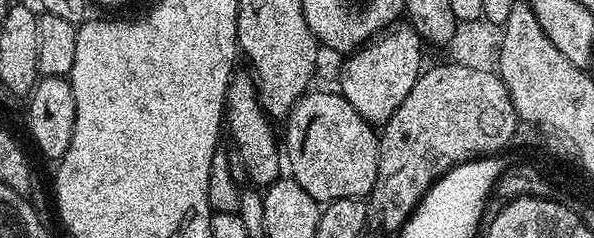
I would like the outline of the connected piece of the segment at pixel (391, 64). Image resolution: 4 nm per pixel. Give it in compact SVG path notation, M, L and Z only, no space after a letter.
M399 22L386 29L378 38L366 43L362 48L350 53L343 64L343 73L339 76L338 91L372 126L382 126L405 102L409 90L417 82L423 64L424 41L419 39L410 23Z

